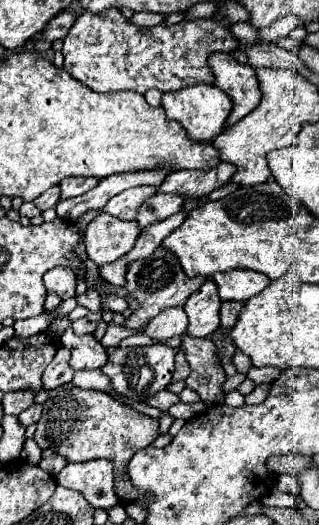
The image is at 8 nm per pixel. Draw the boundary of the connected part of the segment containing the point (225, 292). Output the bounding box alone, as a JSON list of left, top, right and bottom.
[212,269,270,301]

